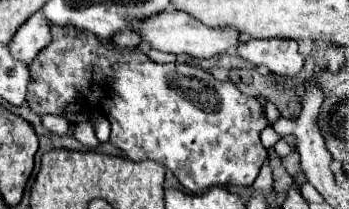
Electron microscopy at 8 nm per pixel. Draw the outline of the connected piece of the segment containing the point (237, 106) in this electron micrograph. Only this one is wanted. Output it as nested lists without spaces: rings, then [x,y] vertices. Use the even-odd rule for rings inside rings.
[[[53,25],[51,31],[53,41],[31,61],[31,73],[35,81],[29,87],[27,103],[37,115],[61,113],[65,105],[75,101],[85,103],[87,94],[90,108],[100,109],[101,105],[105,117],[111,123],[111,143],[119,151],[123,151],[125,157],[129,157],[131,161],[153,159],[165,165],[173,171],[173,175],[187,191],[199,193],[205,187],[213,185],[241,185],[255,181],[261,165],[267,159],[267,151],[259,141],[259,133],[269,125],[259,99],[243,95],[235,83],[217,81],[209,71],[191,67],[187,63],[161,65],[149,61],[149,57],[143,55],[139,49],[119,51],[113,43],[101,45],[91,33],[59,29]],[[105,77],[113,79],[107,91],[103,84]]]

